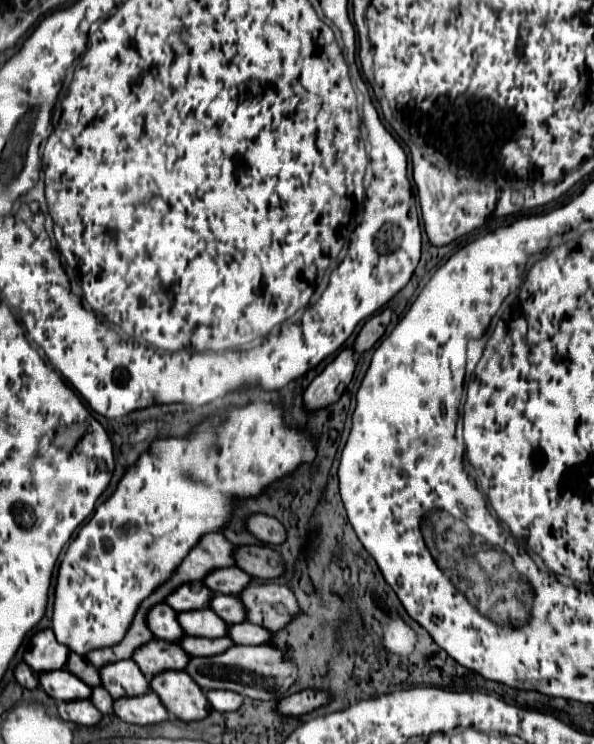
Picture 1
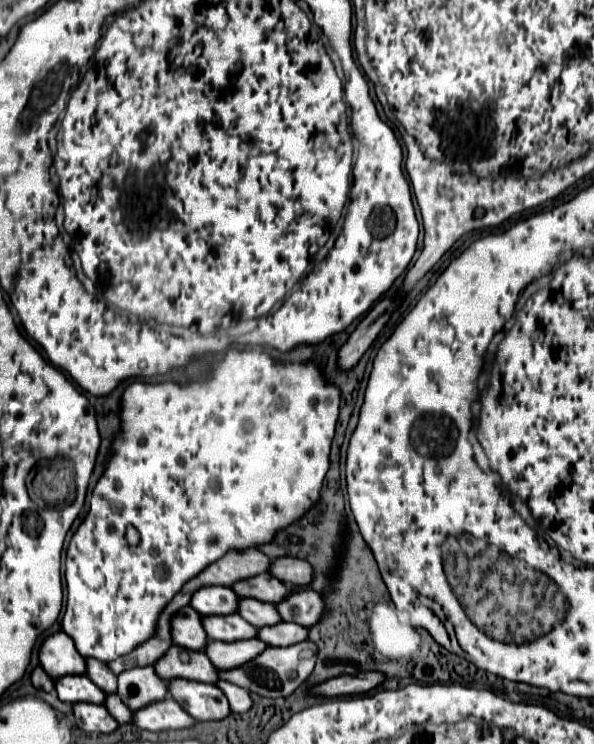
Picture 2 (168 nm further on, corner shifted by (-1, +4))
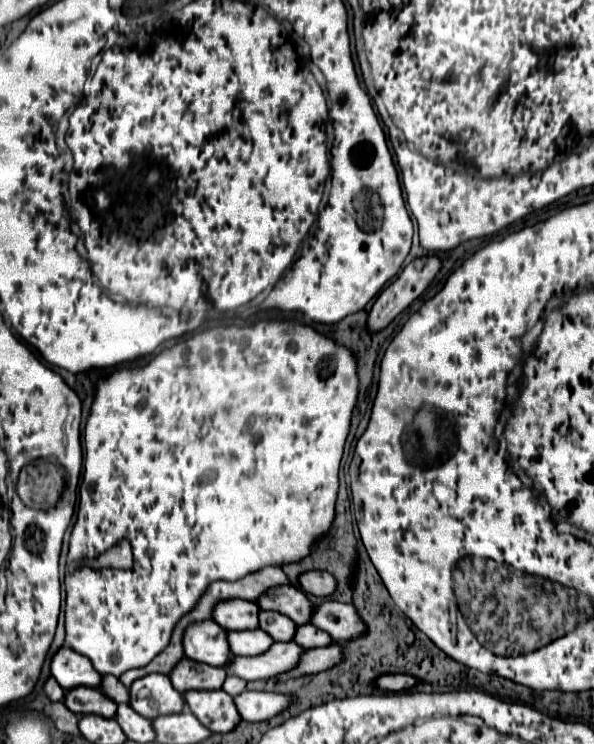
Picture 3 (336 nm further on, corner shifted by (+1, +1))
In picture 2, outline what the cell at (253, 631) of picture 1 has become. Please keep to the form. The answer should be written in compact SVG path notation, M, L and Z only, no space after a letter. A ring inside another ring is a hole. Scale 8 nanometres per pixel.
M277 623L271 627L261 627L257 639L265 641L267 645L279 645L279 647L287 647L287 645L295 645L307 639L307 629L297 625L297 623Z

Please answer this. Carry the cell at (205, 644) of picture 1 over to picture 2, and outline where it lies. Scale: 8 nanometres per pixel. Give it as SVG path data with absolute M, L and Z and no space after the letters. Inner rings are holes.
M241 639L237 643L207 641L207 647L203 651L217 669L231 669L231 667L239 667L239 665L251 661L265 647L267 647L267 643L261 643L259 639Z

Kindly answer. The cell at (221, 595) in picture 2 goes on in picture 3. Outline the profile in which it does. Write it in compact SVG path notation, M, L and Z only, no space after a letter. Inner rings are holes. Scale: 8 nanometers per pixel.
M225 600L213 610L213 620L225 630L255 630L259 628L259 610L255 602Z

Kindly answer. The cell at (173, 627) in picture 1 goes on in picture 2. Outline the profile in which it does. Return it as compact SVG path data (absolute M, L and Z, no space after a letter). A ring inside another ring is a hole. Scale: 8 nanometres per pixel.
M183 607L183 611L177 611L171 617L171 637L173 643L179 647L201 651L207 643L201 615L193 607Z

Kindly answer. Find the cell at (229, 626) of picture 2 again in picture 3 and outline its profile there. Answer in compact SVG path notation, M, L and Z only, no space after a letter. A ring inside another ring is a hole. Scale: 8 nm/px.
M261 628L257 630L245 630L245 632L229 632L229 646L235 656L255 656L265 654L269 646L275 642L265 634Z

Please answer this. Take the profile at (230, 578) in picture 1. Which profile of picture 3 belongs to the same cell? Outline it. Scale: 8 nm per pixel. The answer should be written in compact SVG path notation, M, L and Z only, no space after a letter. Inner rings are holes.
M277 586L271 588L267 594L263 594L257 602L261 610L277 610L285 616L289 616L297 626L309 624L313 616L313 602L295 586Z

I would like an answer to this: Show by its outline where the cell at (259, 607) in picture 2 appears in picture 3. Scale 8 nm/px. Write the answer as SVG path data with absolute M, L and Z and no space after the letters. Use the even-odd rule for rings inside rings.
M259 612L261 630L265 630L275 642L289 642L293 640L293 632L297 632L297 624L291 622L291 618L277 614L277 612Z

